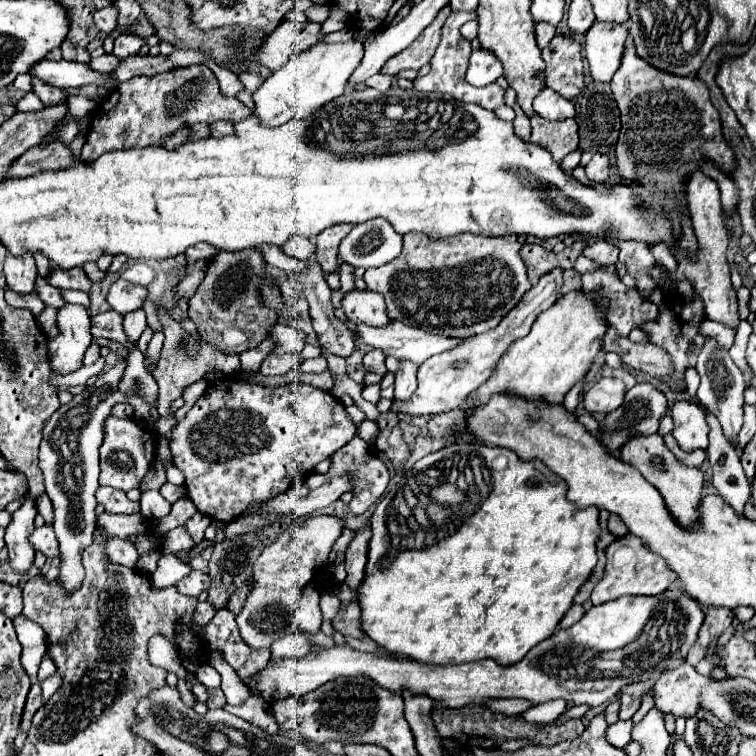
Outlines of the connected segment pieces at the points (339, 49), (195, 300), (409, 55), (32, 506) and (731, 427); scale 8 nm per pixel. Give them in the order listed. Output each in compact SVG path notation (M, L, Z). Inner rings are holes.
M358 40L336 44L318 42L316 46L294 54L280 70L270 74L264 84L254 92L254 114L262 126L280 126L292 118L310 118L326 102L342 96L350 74L356 70L364 56L364 46Z
M252 248L236 252L224 250L214 258L214 268L210 268L196 294L188 302L188 316L196 322L198 332L206 344L216 346L224 354L240 354L244 350L256 348L266 339L266 330L278 320L278 314L266 310L266 306L262 306L258 300L258 284L262 284L264 278L270 278L264 270L264 258ZM230 324L244 334L244 340L240 344L232 346L226 342L224 330Z
M444 6L440 10L440 14L436 16L436 20L402 52L398 52L396 56L392 56L384 68L382 68L382 74L390 74L390 76L396 76L398 70L402 68L414 68L414 70L420 70L424 64L430 62L430 56L434 54L434 50L438 48L438 40L442 36L442 24L444 20L450 16L450 8Z
M24 498L22 506L12 514L12 520L6 528L6 546L10 554L10 564L16 572L26 572L34 560L34 548L28 544L28 536L34 532L34 516L38 514L36 502Z
M712 336L704 338L704 346L702 346L700 354L698 354L696 370L700 374L700 386L698 386L698 392L696 392L700 404L718 418L718 422L722 424L722 430L724 430L726 438L734 444L734 436L738 434L738 430L742 426L742 416L744 416L744 412L742 412L742 406L744 406L744 388L746 388L744 374L732 362L728 350L724 346L720 346L718 340L712 338Z

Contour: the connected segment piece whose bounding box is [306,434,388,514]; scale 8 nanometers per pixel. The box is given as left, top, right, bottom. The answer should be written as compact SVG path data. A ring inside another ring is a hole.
M354 434L354 438L348 444L344 444L340 450L334 452L332 466L330 466L328 474L321 476L313 473L306 479L306 484L310 490L313 490L330 480L330 478L342 478L342 476L350 478L350 482L352 482L352 500L350 500L348 506L354 514L364 514L384 494L384 490L388 486L388 468L384 466L384 462L376 456L376 452L358 434Z

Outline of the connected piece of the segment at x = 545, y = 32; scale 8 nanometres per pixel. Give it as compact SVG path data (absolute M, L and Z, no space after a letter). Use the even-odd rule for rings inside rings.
M536 26L536 40L540 48L546 48L554 38L554 26Z

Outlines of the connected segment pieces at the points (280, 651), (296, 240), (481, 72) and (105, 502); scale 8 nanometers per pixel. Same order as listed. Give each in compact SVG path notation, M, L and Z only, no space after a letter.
M285 634L278 638L272 646L272 660L286 660L286 658L302 658L310 650L310 640L302 634Z
M292 236L284 246L284 252L288 252L290 256L294 256L298 262L304 262L312 252L314 252L314 244L308 238L300 238L300 236Z
M476 48L470 54L468 70L466 70L466 82L472 86L486 86L496 82L496 78L504 72L502 64L494 56L494 52L486 48Z
M98 488L96 500L98 500L98 504L102 504L102 506L106 508L106 512L110 512L110 514L138 514L138 512L140 512L140 504L128 500L122 490Z

